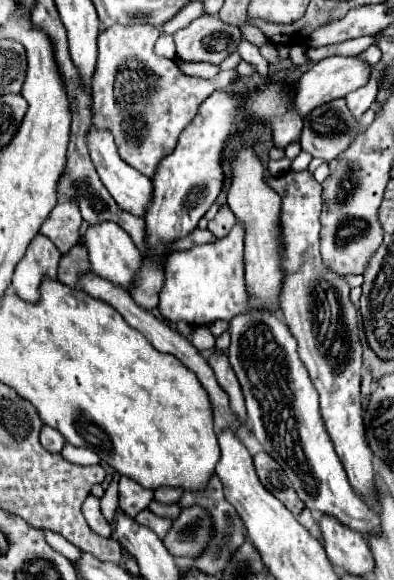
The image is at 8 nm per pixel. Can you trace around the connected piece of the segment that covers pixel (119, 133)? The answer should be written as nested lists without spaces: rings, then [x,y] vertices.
[[[140,23],[130,27],[114,25],[98,35],[98,63],[94,69],[94,117],[98,119],[98,127],[106,127],[114,135],[114,143],[118,147],[120,157],[146,177],[156,175],[158,163],[168,157],[178,141],[182,129],[194,119],[200,103],[218,89],[226,89],[230,83],[238,79],[236,71],[220,71],[212,79],[198,79],[180,73],[176,63],[166,57],[154,55],[154,43],[160,37],[160,31],[152,25]]]

